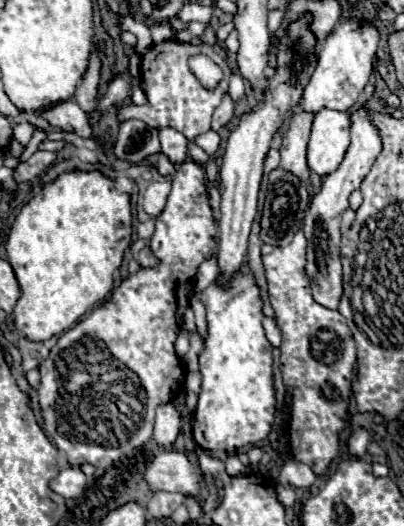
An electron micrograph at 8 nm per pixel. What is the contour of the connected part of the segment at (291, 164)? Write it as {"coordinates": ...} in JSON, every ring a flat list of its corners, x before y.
{"coordinates":[[294,113,290,119,290,129,280,143,282,167,288,169,288,173,300,177,300,181,304,183,310,177,310,169,306,163,306,145,310,137,312,119,312,113]]}

